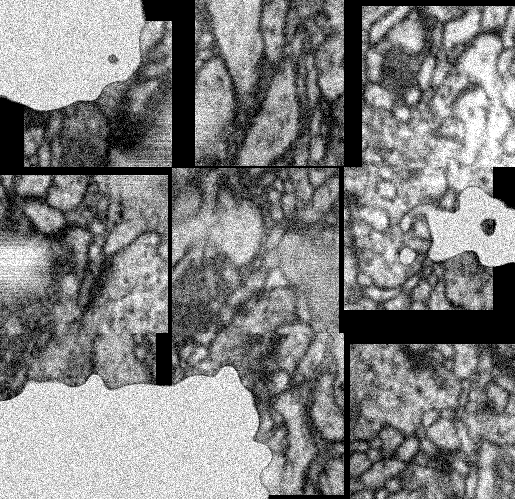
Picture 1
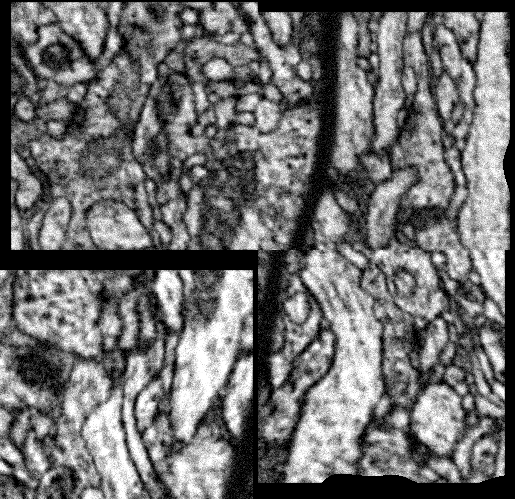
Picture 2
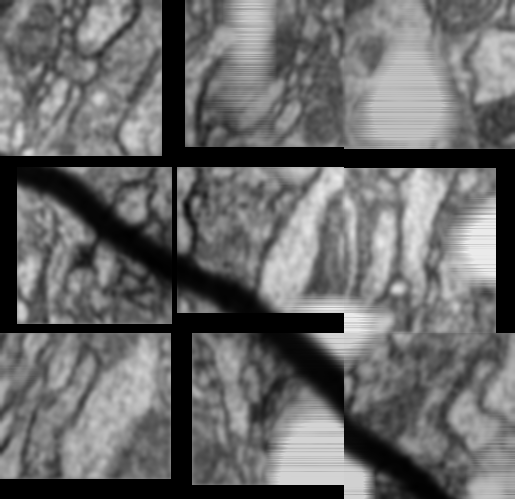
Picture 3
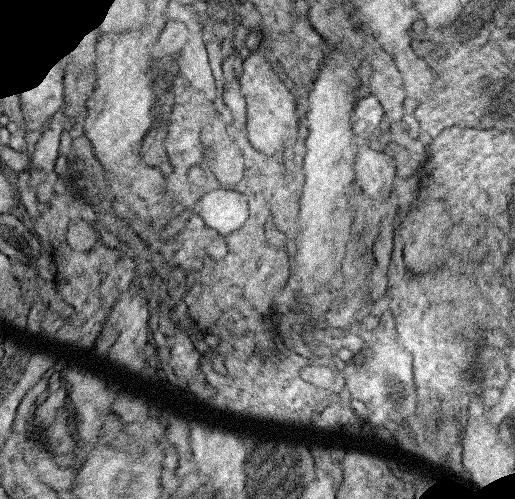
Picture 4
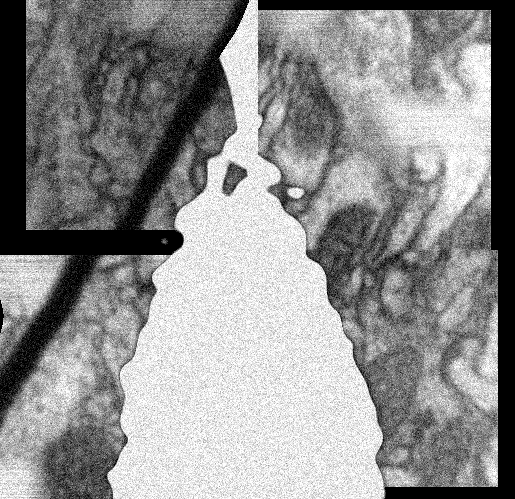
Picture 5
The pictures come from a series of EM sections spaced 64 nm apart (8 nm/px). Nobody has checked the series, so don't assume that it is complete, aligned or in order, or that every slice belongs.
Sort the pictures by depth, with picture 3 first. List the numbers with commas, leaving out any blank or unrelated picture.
3, 5, 2, 4, 1

